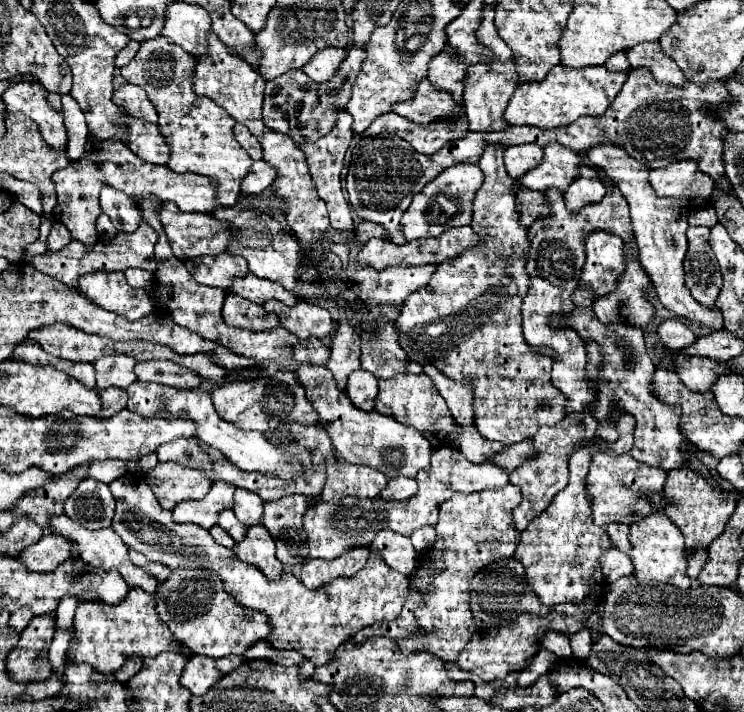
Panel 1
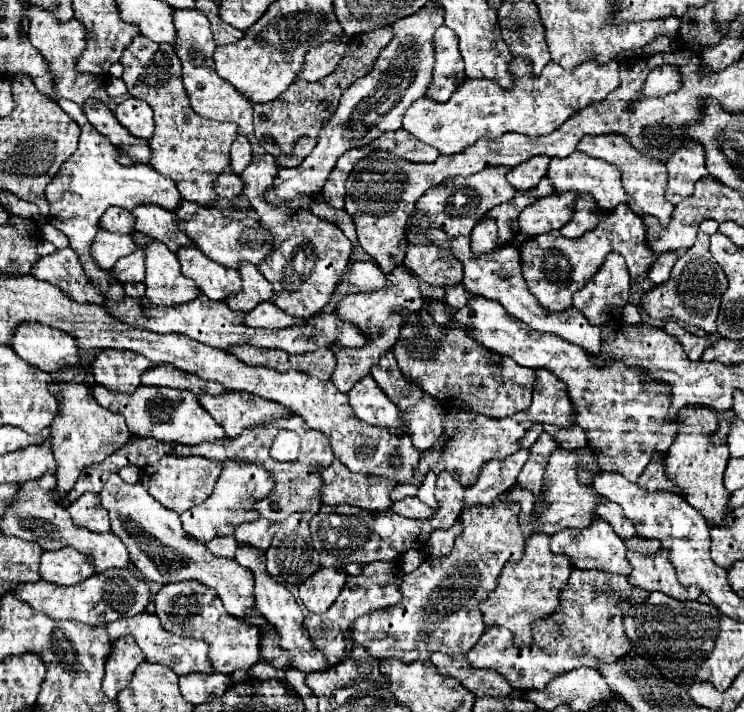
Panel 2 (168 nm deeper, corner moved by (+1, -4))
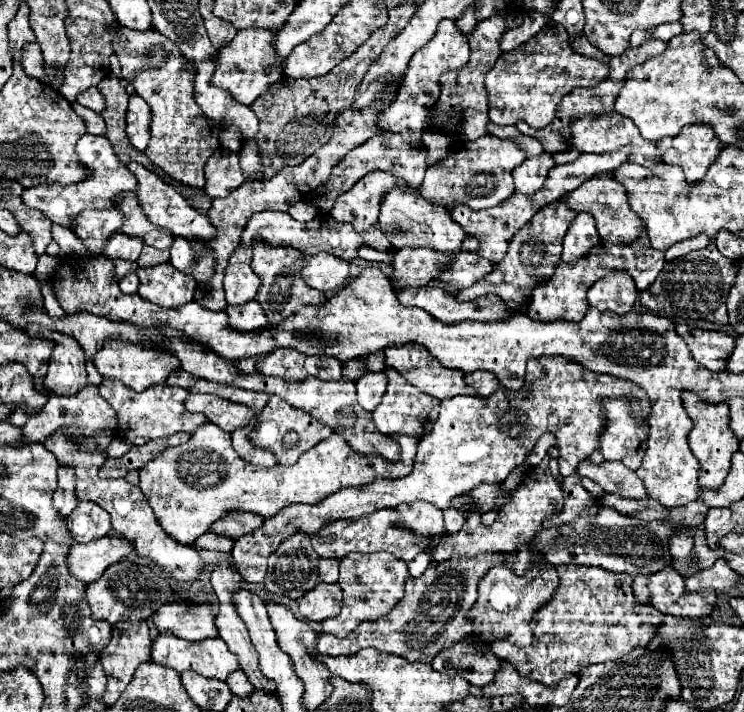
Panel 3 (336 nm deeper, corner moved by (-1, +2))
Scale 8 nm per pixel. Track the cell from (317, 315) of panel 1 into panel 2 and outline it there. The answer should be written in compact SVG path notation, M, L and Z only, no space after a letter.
M271 301L259 303L253 311L247 313L245 323L249 327L265 327L265 329L281 329L281 327L291 327L299 323L307 323L307 319L295 319L293 315L287 315L285 311L279 311Z

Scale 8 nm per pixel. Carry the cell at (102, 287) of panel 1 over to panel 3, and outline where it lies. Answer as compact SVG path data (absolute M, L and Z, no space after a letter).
M83 135L77 143L77 153L81 163L87 165L89 169L89 177L81 183L75 185L33 185L29 189L23 189L21 199L25 201L25 205L29 205L31 209L39 209L47 219L51 219L57 225L67 227L71 219L75 219L81 211L85 209L113 209L113 197L121 191L135 191L137 189L137 179L135 175L119 163L119 159L115 157L109 141L105 137L99 135Z

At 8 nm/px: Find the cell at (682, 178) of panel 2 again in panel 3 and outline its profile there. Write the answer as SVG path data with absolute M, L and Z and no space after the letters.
M685 125L677 137L667 137L657 143L667 165L677 165L685 171L687 181L699 181L709 165L717 159L723 145L709 125Z

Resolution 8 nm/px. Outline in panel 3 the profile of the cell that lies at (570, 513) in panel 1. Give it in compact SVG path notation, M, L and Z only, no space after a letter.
M505 563L491 567L479 581L479 597L467 613L467 619L475 625L473 635L481 637L481 641L485 643L505 639L515 647L529 647L533 643L531 617L541 605L545 605L553 597L557 585L557 571L549 563L533 565L525 577L515 577L515 573Z

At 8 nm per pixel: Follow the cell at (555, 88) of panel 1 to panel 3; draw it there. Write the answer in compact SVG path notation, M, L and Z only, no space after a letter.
M557 25L553 29L543 27L535 37L521 43L517 49L501 53L495 67L487 73L485 87L487 87L487 95L489 95L489 119L497 125L515 125L517 121L525 121L531 127L541 129L553 121L557 103L567 93L571 93L575 87L595 87L601 81L605 81L607 75L609 75L609 67L605 63L583 57L569 47L569 37L565 35L563 25Z

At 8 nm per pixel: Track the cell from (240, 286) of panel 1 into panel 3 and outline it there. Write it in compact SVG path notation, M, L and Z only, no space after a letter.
M237 247L229 265L225 269L225 295L229 305L243 305L245 301L255 299L259 289L259 279L251 269L251 249Z

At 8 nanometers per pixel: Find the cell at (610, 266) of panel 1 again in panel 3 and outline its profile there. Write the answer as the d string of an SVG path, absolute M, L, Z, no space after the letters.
M611 271L587 291L587 299L589 305L599 311L613 311L623 315L633 309L637 293L639 291L629 275L623 271Z

